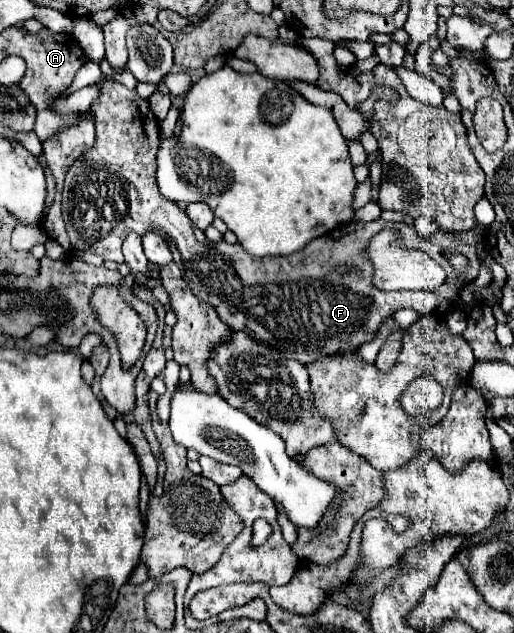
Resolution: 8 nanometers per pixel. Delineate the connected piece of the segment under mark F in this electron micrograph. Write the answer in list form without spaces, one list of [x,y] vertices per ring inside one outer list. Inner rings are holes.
[[[104,77],[104,79],[96,81],[96,85],[100,87],[100,95],[92,103],[92,113],[96,119],[96,143],[90,151],[86,151],[80,159],[74,161],[74,165],[68,171],[68,179],[64,183],[64,199],[68,199],[68,201],[64,201],[64,223],[66,223],[66,229],[70,229],[68,239],[76,251],[90,251],[90,253],[100,255],[102,259],[110,259],[110,261],[118,263],[118,261],[124,261],[124,257],[122,257],[124,235],[128,231],[144,235],[148,229],[152,229],[152,231],[160,233],[162,237],[166,237],[166,241],[172,249],[172,255],[174,255],[174,263],[182,269],[182,277],[184,277],[186,285],[202,301],[208,301],[216,309],[218,317],[226,325],[230,325],[230,329],[248,331],[258,343],[266,343],[266,345],[278,349],[280,353],[284,353],[286,357],[296,359],[300,363],[316,361],[316,355],[356,351],[358,345],[372,341],[380,323],[388,315],[392,315],[394,311],[398,311],[402,307],[412,307],[420,315],[428,315],[428,313],[446,315],[446,311],[450,311],[454,307],[462,285],[476,279],[480,263],[478,263],[478,253],[474,247],[460,245],[460,255],[464,255],[468,259],[468,267],[466,267],[466,281],[458,281],[460,273],[448,263],[448,259],[444,255],[446,247],[440,245],[440,241],[438,243],[416,241],[414,229],[410,225],[392,223],[392,221],[388,223],[382,219],[376,219],[370,223],[350,221],[346,225],[340,225],[332,233],[316,237],[314,241],[310,241],[310,245],[302,247],[298,253],[292,253],[290,257],[250,257],[250,253],[246,253],[246,249],[242,249],[240,243],[236,243],[236,245],[228,245],[226,241],[212,243],[210,239],[206,239],[206,235],[198,227],[192,225],[188,215],[176,203],[164,199],[158,193],[154,171],[156,171],[156,149],[158,149],[160,133],[158,133],[154,113],[146,107],[148,99],[140,99],[136,95],[136,91],[126,89],[122,83],[118,83],[114,79]],[[102,219],[110,225],[110,229],[102,229]],[[382,229],[398,231],[404,247],[412,245],[424,253],[440,253],[440,265],[444,265],[444,269],[448,271],[446,287],[440,287],[440,291],[434,291],[434,293],[428,293],[428,291],[380,291],[372,283],[374,265],[370,265],[370,257],[366,257],[366,245],[370,243],[370,237],[374,237],[374,233],[380,233]],[[340,263],[346,263],[348,267],[352,267],[342,277],[332,273],[332,267],[340,265]]]

